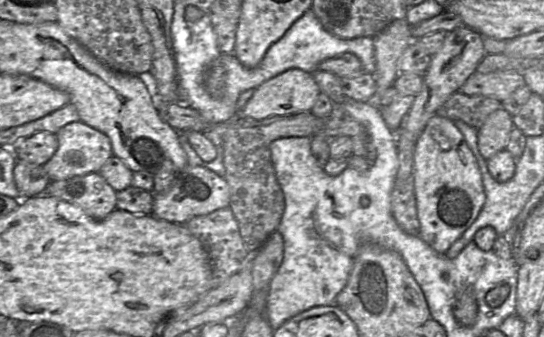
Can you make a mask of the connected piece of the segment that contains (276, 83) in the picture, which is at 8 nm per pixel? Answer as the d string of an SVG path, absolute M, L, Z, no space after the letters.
M289 69L258 86L241 111L246 118L255 120L309 112L320 92L312 74L300 69Z

